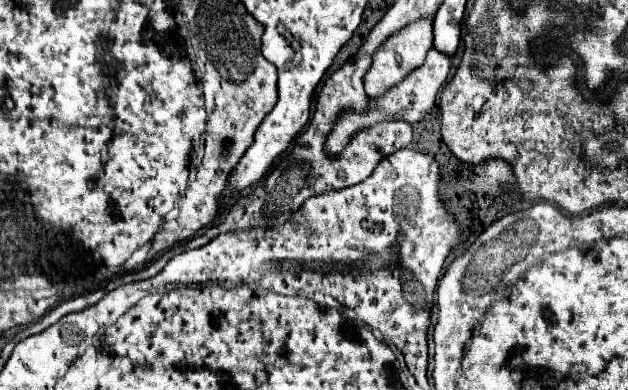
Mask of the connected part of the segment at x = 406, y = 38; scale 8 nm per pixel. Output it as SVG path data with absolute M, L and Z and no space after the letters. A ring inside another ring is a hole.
M418 19L418 23L410 23L410 27L402 27L398 35L390 35L382 47L374 53L374 65L364 75L364 87L370 97L378 97L388 91L392 85L402 81L410 71L414 71L426 57L426 51L432 45L432 23L434 19Z

